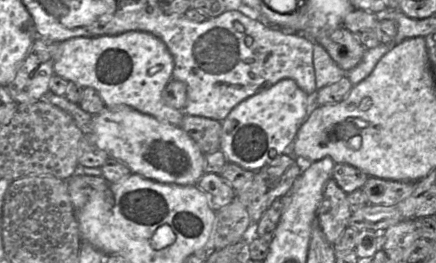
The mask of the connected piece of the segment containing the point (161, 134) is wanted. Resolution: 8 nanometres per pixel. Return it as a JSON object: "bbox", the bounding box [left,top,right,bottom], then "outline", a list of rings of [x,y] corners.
{"bbox":[91,105,205,185],"outline":[[[118,105],[112,108],[105,106],[101,112],[92,115],[91,132],[96,135],[100,147],[111,158],[124,163],[131,173],[144,178],[166,184],[197,185],[204,174],[205,154],[183,129],[138,112],[127,105]]]}

